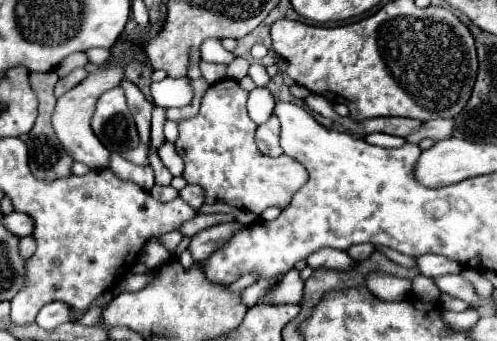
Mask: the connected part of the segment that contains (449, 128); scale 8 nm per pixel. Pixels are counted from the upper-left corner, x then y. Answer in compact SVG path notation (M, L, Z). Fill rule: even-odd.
M433 119L433 121L423 123L417 133L407 137L407 141L409 143L419 143L425 137L431 137L433 141L439 141L439 139L451 137L451 133L453 133L453 119Z

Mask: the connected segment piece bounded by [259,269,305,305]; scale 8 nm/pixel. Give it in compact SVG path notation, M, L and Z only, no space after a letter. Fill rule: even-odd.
M291 269L283 281L259 303L267 303L267 305L281 305L281 303L301 303L303 299L303 279L299 277L297 269Z

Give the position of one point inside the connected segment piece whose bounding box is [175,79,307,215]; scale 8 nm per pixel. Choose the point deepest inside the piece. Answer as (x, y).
(218, 148)

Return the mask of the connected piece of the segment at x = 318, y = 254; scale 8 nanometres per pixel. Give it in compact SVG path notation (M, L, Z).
M319 249L315 253L311 253L311 257L307 257L307 265L317 269L317 267L327 267L327 269L351 269L353 267L353 259L347 257L345 251L339 249Z

